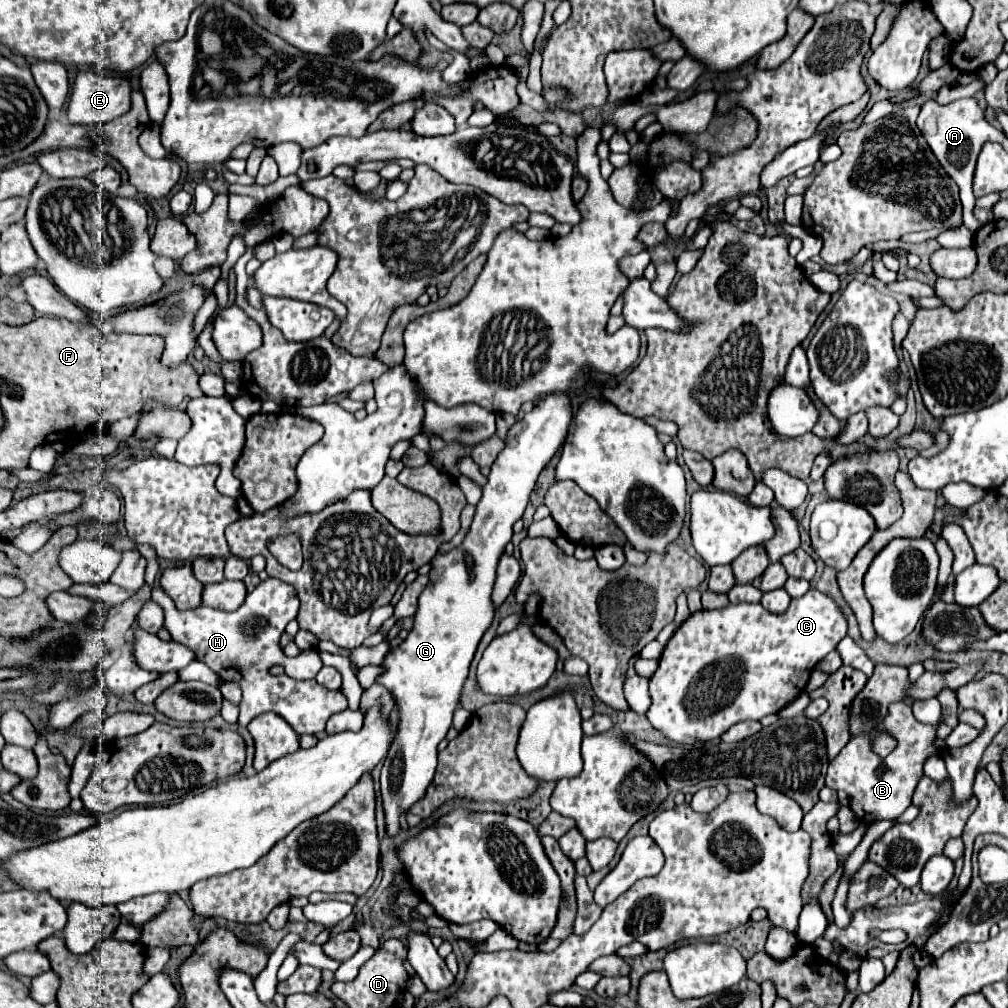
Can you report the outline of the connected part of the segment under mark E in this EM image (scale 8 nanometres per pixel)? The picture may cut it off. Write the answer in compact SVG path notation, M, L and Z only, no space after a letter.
M79 72L69 98L69 122L73 124L107 124L131 108L131 82L125 76L103 76L97 72Z

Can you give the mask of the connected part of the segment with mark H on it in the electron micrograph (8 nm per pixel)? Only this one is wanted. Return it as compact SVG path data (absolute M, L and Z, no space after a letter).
M269 578L261 582L251 594L247 594L245 602L233 612L215 610L209 606L179 612L173 600L159 586L153 586L151 600L155 600L165 610L165 628L173 640L189 646L195 654L195 660L207 664L221 682L239 684L243 690L239 712L241 726L247 726L261 712L275 712L285 718L299 736L315 736L325 734L325 722L331 714L347 708L347 700L339 690L327 690L313 678L295 680L286 674L273 675L269 672L269 668L277 664L277 654L283 654L279 638L285 632L285 626L299 612L299 598L291 584Z

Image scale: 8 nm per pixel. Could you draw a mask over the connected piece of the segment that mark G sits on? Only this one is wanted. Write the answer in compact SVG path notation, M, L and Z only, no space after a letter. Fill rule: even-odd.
M553 392L543 396L523 420L513 424L505 440L505 450L491 466L489 482L483 488L467 536L457 548L433 556L429 584L419 596L413 628L399 646L389 646L383 658L383 674L375 678L375 684L385 686L397 706L397 732L381 768L383 808L391 836L399 830L399 814L407 812L433 780L437 744L451 728L451 718L459 706L473 654L495 616L491 594L497 580L499 558L511 542L513 524L523 516L539 472L565 440L569 420L569 396L565 392ZM465 558L473 560L471 568Z

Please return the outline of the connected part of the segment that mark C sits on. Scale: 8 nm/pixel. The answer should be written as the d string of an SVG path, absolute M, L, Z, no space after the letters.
M811 588L805 596L801 598L793 598L791 600L791 606L787 608L787 612L783 614L771 614L767 612L761 604L747 604L747 602L741 602L741 604L729 604L725 608L719 608L719 610L701 610L701 612L695 612L691 614L679 628L677 632L673 634L673 638L667 642L663 654L661 654L661 660L659 660L659 668L657 672L651 676L649 680L649 692L651 692L651 708L647 712L647 720L651 722L651 726L655 730L659 730L665 738L677 742L677 744L695 744L695 742L709 742L709 740L715 740L719 738L723 732L727 732L733 724L737 722L743 722L743 720L761 720L763 716L769 716L769 714L777 714L781 708L785 708L793 698L797 698L803 690L805 690L805 684L809 680L809 674L813 672L815 664L821 662L821 658L825 658L831 650L835 650L837 642L847 634L847 620L845 616L841 614L839 606L827 598L825 594L821 594L819 590Z

